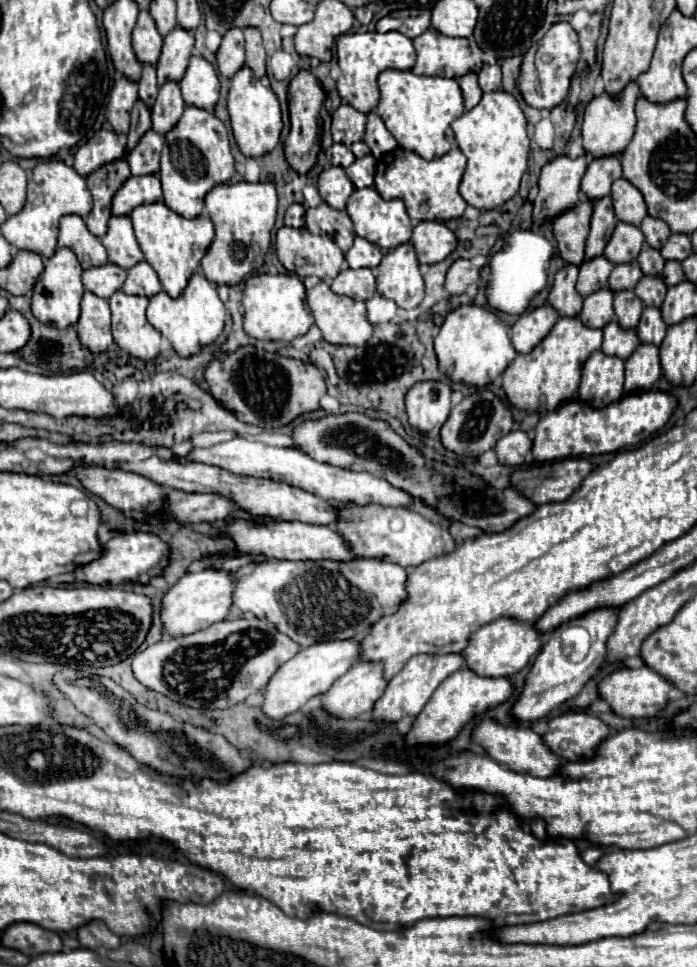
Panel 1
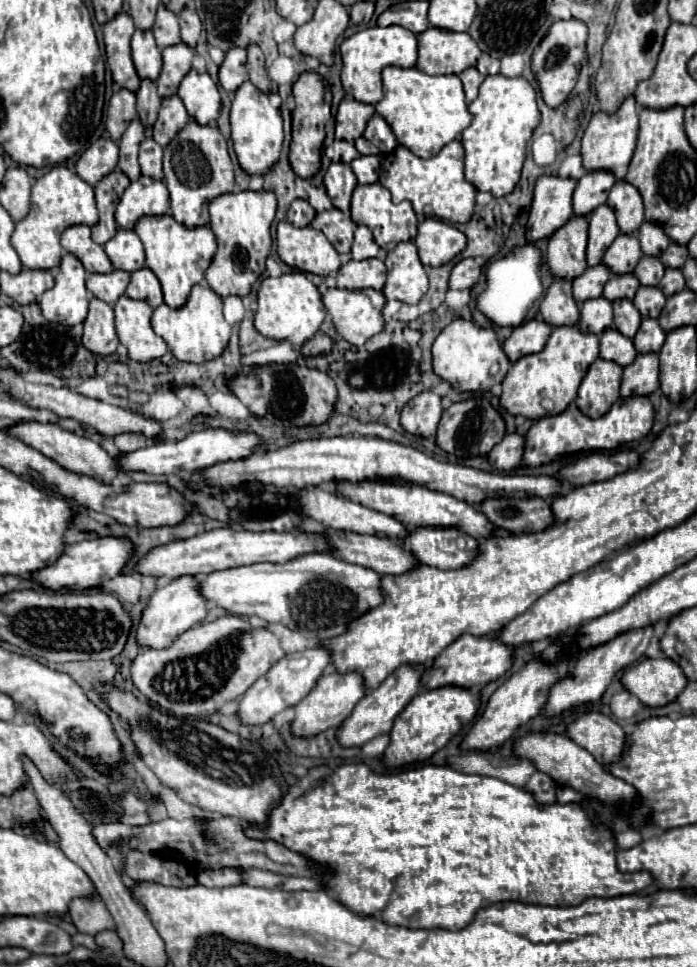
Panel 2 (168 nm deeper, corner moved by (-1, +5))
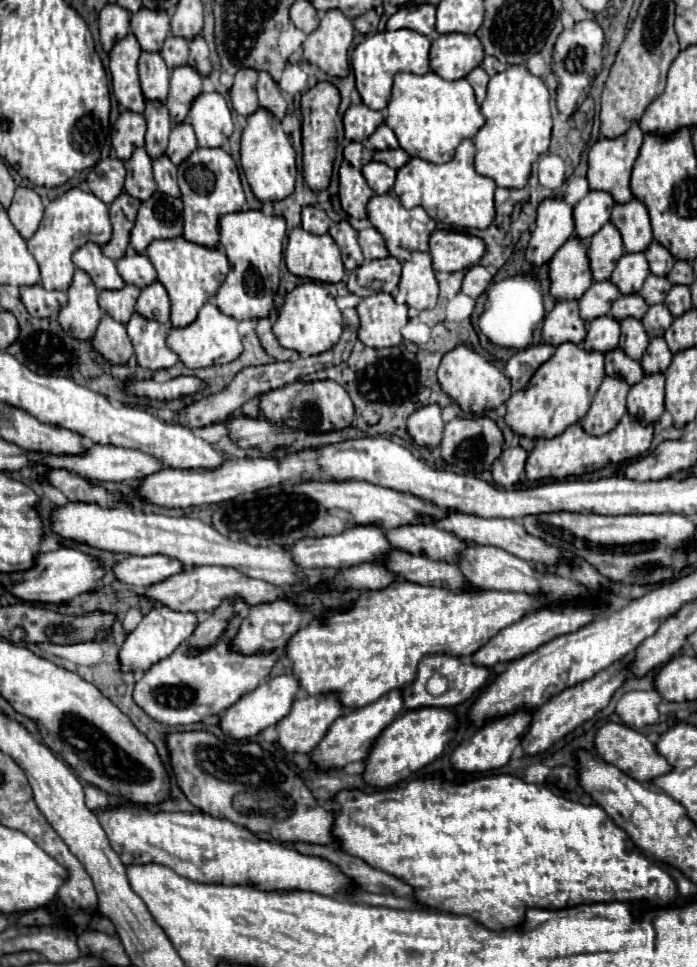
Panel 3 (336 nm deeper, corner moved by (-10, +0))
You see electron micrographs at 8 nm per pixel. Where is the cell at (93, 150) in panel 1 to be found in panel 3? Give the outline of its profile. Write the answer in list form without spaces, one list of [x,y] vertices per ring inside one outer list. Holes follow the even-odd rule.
[[[108,156],[100,160],[94,168],[90,168],[86,182],[92,194],[100,196],[104,204],[110,204],[122,192],[124,176],[126,176],[124,162],[120,158]]]

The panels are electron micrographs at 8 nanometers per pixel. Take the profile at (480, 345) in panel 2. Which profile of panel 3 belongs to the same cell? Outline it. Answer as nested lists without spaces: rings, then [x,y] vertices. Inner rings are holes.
[[[458,344],[454,350],[444,354],[438,368],[438,382],[442,390],[464,410],[470,414],[484,414],[492,408],[498,408],[510,396],[510,378],[476,350],[466,344]]]

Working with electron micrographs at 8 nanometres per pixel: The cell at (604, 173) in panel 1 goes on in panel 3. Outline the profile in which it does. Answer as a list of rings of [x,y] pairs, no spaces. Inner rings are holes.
[[[590,190],[576,206],[574,206],[574,226],[576,236],[592,238],[608,220],[612,212],[614,198],[602,190]]]

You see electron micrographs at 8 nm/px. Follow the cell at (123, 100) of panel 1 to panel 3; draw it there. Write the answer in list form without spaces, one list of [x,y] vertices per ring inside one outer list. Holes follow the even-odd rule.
[[[124,110],[112,128],[112,146],[120,160],[128,160],[136,146],[144,146],[146,120],[142,114]]]

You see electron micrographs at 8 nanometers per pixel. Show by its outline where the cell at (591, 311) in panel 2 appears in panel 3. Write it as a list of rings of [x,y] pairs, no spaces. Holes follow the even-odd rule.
[[[598,316],[588,324],[588,336],[584,340],[584,348],[608,352],[608,348],[616,348],[618,342],[620,342],[620,322],[616,318]]]

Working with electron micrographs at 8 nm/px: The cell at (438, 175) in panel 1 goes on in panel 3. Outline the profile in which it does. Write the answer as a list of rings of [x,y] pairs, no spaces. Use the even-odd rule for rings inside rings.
[[[464,140],[450,162],[430,164],[422,158],[410,158],[398,172],[394,192],[404,208],[422,206],[428,216],[452,228],[486,228],[494,220],[494,182],[474,172],[474,144]]]

